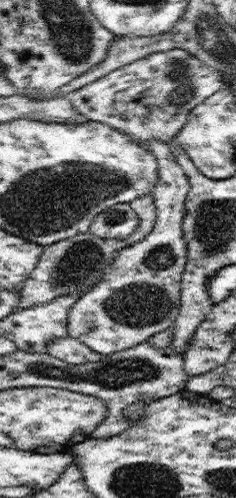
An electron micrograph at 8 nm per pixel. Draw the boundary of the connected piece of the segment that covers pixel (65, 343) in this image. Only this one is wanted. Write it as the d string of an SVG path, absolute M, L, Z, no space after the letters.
M70 337L54 338L47 343L47 352L54 357L63 359L66 363L80 365L98 361L102 355L82 343L79 339Z

